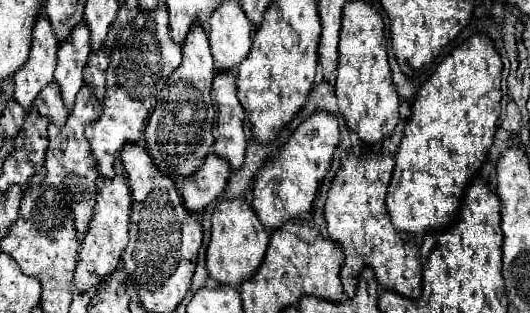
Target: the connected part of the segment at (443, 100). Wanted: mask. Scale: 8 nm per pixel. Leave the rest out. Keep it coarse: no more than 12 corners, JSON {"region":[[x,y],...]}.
{"region":[[485,33],[411,101],[387,211],[447,227],[501,115]]}

